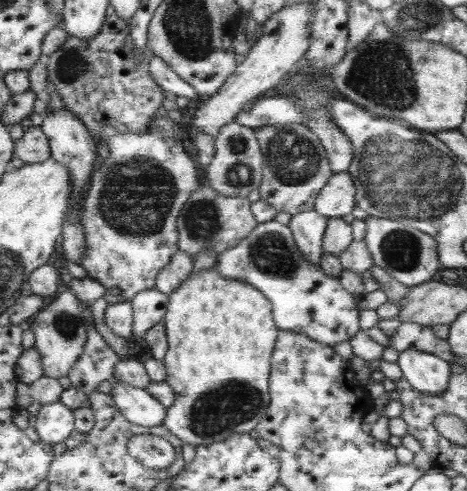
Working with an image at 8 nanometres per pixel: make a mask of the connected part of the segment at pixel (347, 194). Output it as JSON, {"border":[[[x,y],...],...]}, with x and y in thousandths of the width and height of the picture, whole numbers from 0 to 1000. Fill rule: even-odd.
{"border":[[[743,348],[715,350],[679,395],[672,428],[698,444],[730,444],[762,422],[760,379]]]}

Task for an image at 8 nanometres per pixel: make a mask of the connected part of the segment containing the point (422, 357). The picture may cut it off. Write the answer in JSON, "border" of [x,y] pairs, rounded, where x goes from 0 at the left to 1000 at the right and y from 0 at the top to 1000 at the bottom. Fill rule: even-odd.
{"border":[[[869,713],[854,723],[850,741],[863,770],[887,794],[912,807],[942,807],[959,790],[966,743],[929,721]]]}

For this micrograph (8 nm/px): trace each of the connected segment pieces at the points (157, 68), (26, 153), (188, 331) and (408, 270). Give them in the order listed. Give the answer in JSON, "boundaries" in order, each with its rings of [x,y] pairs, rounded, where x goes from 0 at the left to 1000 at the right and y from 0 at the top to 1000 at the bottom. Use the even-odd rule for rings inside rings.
{"boundaries":[[[[328,110],[321,143],[325,143],[334,167],[362,187],[377,191],[381,198],[400,198],[407,204],[433,204],[420,189],[420,179],[394,163],[347,114]]],[[[69,257],[36,285],[34,320],[58,334],[86,334],[113,322],[109,283],[88,257]]],[[[454,542],[454,546],[430,550],[422,558],[411,558],[411,562],[381,587],[377,597],[366,603],[366,627],[351,658],[358,662],[358,680],[362,682],[362,717],[353,735],[362,760],[358,778],[368,784],[377,807],[381,807],[377,821],[368,825],[368,831],[362,831],[364,839],[355,859],[351,859],[351,868],[360,868],[375,888],[394,896],[394,902],[420,910],[426,906],[448,908],[458,900],[478,900],[484,892],[503,888],[505,884],[533,884],[540,876],[548,874],[555,859],[567,851],[578,819],[576,760],[580,754],[580,727],[587,717],[595,676],[582,642],[582,619],[576,615],[574,607],[565,605],[555,591],[548,591],[548,585],[535,582],[535,578],[527,574],[514,574],[512,568],[501,566],[480,566],[480,562],[463,550],[460,542]]],[[[790,440],[782,452],[784,477],[777,491],[784,493],[784,505],[801,530],[801,540],[814,542],[837,558],[839,566],[874,585],[938,566],[951,542],[938,527],[934,487],[925,479],[882,464],[850,446]]]]}

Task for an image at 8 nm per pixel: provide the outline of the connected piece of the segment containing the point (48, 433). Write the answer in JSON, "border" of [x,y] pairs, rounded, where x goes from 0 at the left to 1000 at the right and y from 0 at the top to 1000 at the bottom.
{"border":[[[124,817],[92,825],[79,845],[75,872],[96,902],[141,902],[165,876],[163,835]]]}

